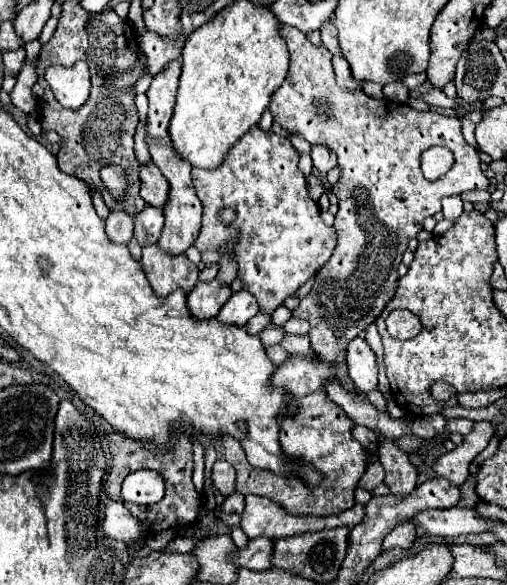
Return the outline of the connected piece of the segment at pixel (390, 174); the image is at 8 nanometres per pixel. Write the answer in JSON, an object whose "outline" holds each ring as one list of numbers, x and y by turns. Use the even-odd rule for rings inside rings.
{"outline":[[288,24,280,26,280,36,290,50,290,70,284,84,272,94,268,108,274,120,288,132,300,132,310,144,322,144,334,150,338,154,338,166,342,168,340,180,332,186,332,192,338,196,340,206,334,220,338,246,334,248,332,258,320,268,312,290,300,300,300,306,292,312,292,316,308,320,312,350,322,360,332,364,338,370,336,380,352,390,354,384,352,380,348,380,346,368,346,344,360,332,364,332,366,326,380,316,388,300,394,296,398,286,398,266,402,262,402,254,408,246,410,236,416,236,422,230,424,218,434,216,442,210,442,196,454,196,466,190,486,190,490,186,490,180,480,170,478,152,464,140,458,118,442,116,436,112,418,112,408,104,390,102,386,98,374,100,362,90,342,90,334,80,330,62,332,54,326,50,326,46,312,44,306,34],[432,146,444,146,454,154,452,168,444,176,440,176,438,182,428,182,420,170,420,156]]}

